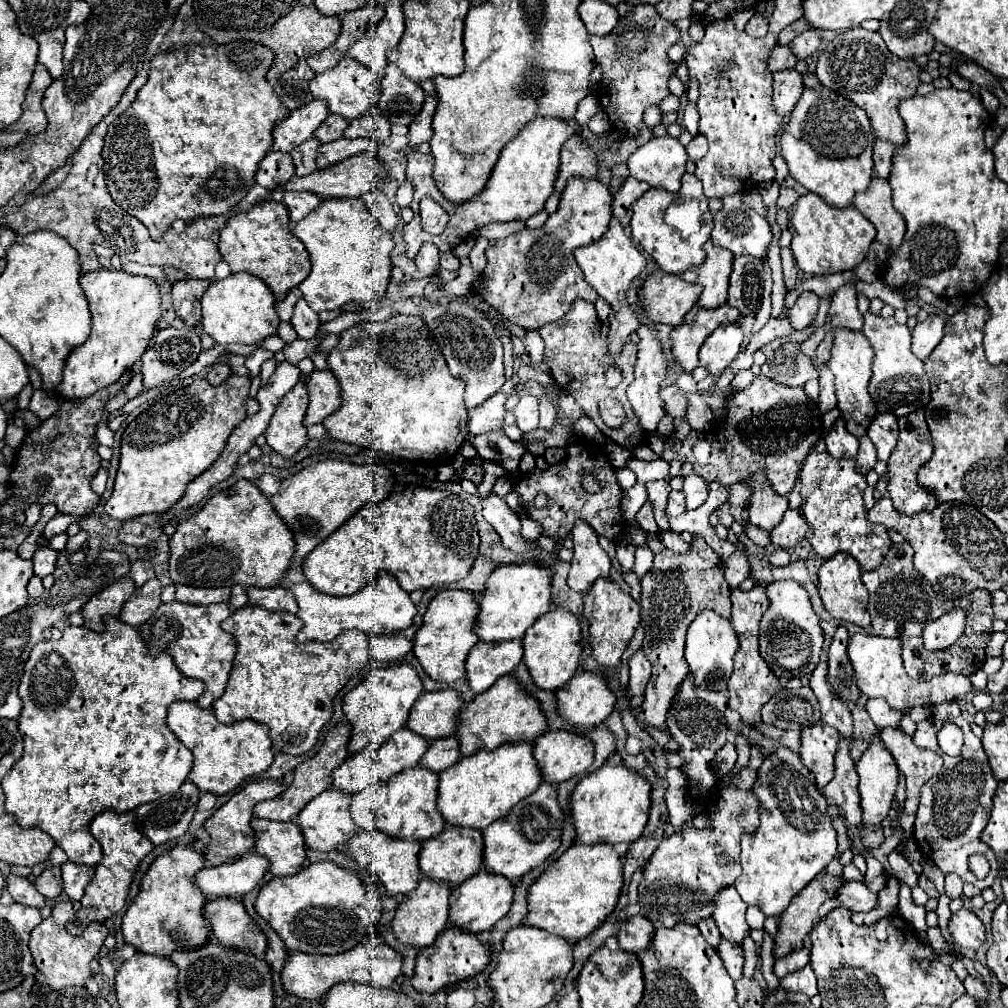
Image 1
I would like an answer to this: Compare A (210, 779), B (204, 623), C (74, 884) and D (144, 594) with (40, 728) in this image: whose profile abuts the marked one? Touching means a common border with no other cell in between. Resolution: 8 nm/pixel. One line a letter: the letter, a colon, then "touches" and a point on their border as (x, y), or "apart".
A: touches (175, 735)
B: touches (173, 662)
C: touches (81, 864)
D: touches (127, 624)

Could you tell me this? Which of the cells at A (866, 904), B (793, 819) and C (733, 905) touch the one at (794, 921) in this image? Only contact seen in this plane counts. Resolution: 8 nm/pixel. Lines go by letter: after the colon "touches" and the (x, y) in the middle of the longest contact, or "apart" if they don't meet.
A: touches (838, 890)
B: touches (800, 892)
C: apart

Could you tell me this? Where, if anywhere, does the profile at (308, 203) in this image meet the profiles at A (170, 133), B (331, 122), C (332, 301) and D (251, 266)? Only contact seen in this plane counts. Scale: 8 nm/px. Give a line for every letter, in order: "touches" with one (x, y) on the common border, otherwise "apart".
A: apart
B: apart
C: touches (309, 213)
D: touches (288, 212)

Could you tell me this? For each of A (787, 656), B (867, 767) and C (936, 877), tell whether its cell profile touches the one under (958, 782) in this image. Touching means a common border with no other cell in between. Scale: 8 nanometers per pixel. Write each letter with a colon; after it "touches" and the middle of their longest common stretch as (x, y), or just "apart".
A: apart
B: apart
C: touches (935, 865)

